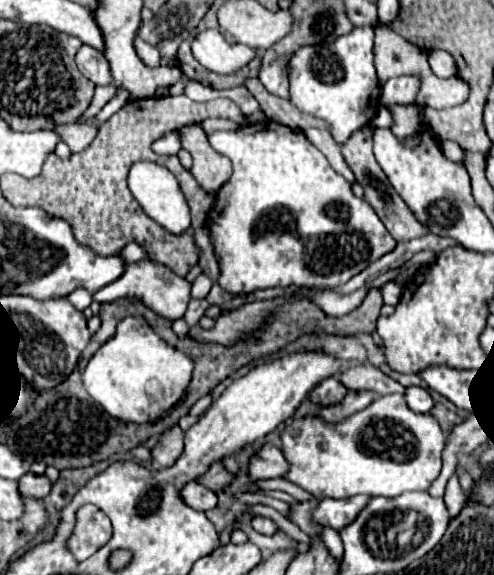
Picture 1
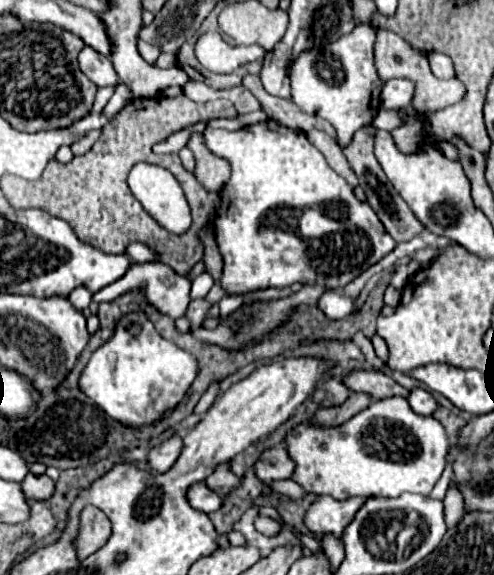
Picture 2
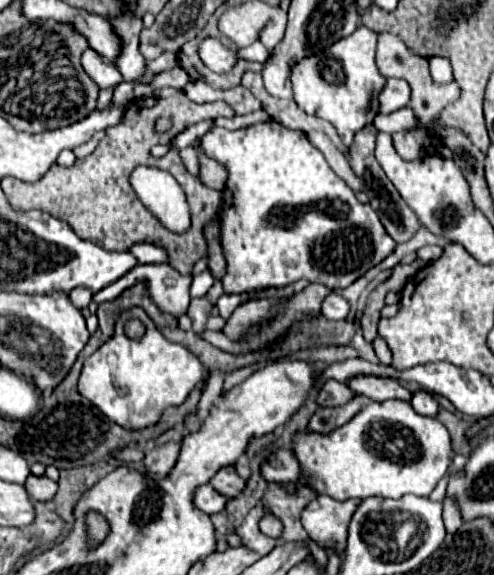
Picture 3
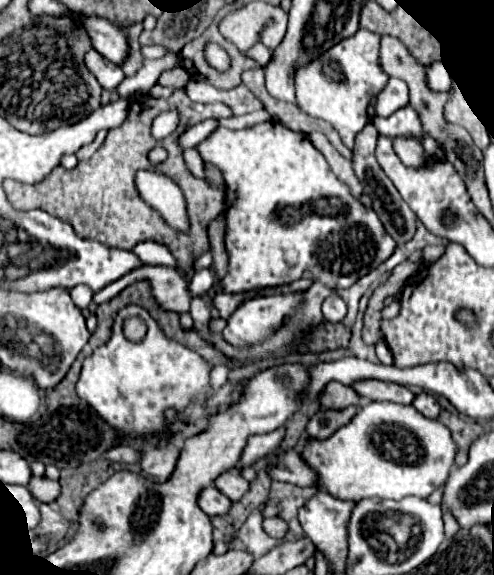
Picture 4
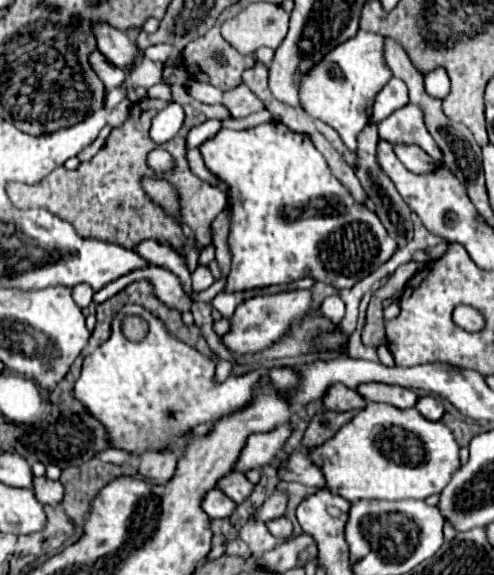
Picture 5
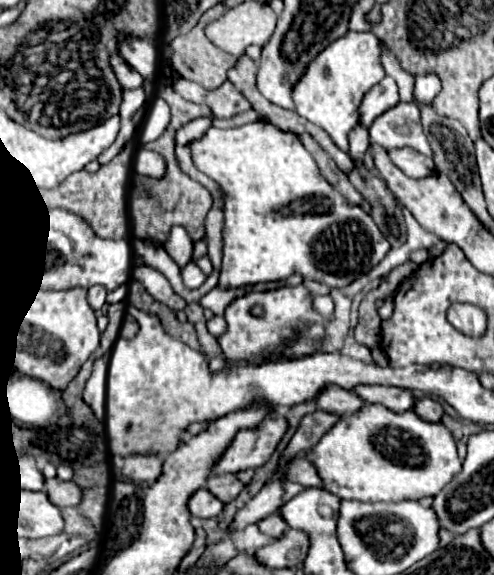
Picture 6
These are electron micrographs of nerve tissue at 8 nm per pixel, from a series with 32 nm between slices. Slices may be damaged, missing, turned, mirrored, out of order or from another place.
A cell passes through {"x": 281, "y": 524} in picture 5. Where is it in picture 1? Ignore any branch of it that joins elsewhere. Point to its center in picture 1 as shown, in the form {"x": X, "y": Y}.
{"x": 264, "y": 526}

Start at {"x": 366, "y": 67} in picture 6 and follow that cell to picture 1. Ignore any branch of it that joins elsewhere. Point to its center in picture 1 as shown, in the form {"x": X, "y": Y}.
{"x": 337, "y": 82}

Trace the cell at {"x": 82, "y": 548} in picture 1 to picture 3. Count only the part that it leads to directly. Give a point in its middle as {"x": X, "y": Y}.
{"x": 97, "y": 527}

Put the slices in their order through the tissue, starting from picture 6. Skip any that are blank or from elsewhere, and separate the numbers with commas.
6, 5, 4, 3, 2, 1

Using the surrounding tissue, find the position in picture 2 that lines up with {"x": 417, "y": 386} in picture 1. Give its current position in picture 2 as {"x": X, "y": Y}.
{"x": 417, "y": 386}

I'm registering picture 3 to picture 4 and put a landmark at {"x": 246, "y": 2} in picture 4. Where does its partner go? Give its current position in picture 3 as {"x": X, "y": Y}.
{"x": 246, "y": 2}

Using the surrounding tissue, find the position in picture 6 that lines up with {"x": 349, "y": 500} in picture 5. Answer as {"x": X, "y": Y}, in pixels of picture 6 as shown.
{"x": 341, "y": 499}

